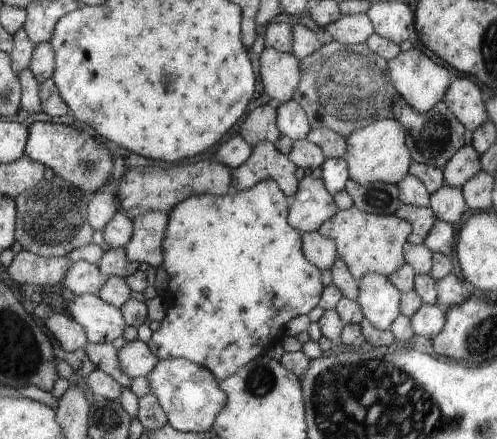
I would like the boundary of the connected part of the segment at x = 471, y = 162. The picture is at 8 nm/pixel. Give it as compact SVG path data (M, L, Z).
M472 145L462 146L462 148L460 148L460 150L458 150L442 168L445 184L460 189L467 180L475 177L476 174L481 171L479 158L479 152L476 152L476 149Z

